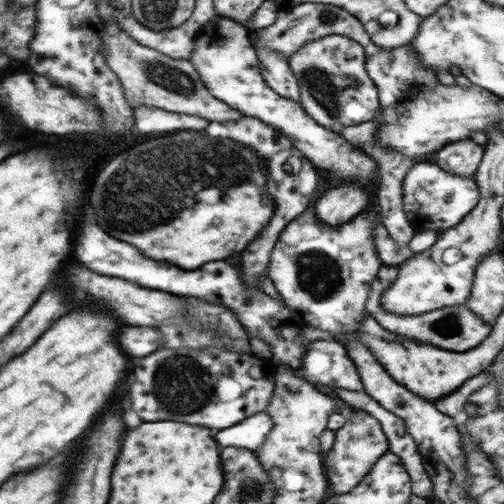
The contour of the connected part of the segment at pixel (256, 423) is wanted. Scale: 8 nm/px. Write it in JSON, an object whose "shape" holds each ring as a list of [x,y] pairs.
{"shape":[[[266,411],[242,420],[236,426],[220,430],[216,434],[216,442],[220,446],[242,446],[248,450],[256,450],[266,442],[266,436],[272,428],[272,418],[268,418]]]}

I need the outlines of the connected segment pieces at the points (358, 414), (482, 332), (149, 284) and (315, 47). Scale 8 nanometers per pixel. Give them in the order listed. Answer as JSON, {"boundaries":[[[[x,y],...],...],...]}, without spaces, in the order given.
{"boundaries":[[[[353,410],[347,413],[347,421],[342,428],[335,430],[332,448],[324,455],[323,466],[334,494],[346,494],[372,470],[376,461],[389,450],[389,440],[382,430],[380,421],[366,411]]],[[[382,265],[376,278],[371,282],[370,294],[366,300],[365,312],[368,312],[384,330],[396,333],[400,337],[406,337],[406,339],[412,339],[412,341],[430,343],[438,348],[454,352],[467,351],[469,348],[480,345],[480,342],[492,332],[495,321],[484,321],[482,317],[466,306],[467,302],[420,315],[392,314],[392,312],[384,311],[379,300],[380,292],[392,285],[398,274],[398,266]]],[[[92,216],[82,218],[82,226],[76,232],[74,254],[78,256],[82,264],[86,264],[96,274],[116,276],[116,278],[130,280],[150,290],[164,290],[178,296],[196,296],[200,300],[226,306],[238,316],[240,324],[244,326],[244,330],[250,334],[251,338],[260,338],[270,344],[275,362],[289,364],[292,369],[300,369],[303,366],[302,360],[306,354],[306,346],[310,342],[300,335],[302,322],[298,316],[284,306],[282,300],[276,300],[256,288],[248,290],[244,286],[240,270],[236,270],[234,266],[226,262],[210,262],[208,266],[202,266],[198,270],[180,270],[178,266],[168,266],[168,262],[150,260],[128,242],[120,242],[112,238],[110,234],[106,234],[104,230],[100,230],[96,220],[92,220]]],[[[339,35],[316,38],[303,42],[288,60],[300,85],[300,104],[320,126],[340,133],[344,126],[356,126],[380,114],[378,87],[366,72],[366,54],[359,42]]]]}

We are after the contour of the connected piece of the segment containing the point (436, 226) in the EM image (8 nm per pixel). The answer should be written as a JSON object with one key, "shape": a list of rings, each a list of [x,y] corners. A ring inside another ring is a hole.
{"shape":[[[432,158],[416,162],[402,182],[404,213],[413,229],[418,231],[432,229],[441,233],[456,226],[480,200],[481,190],[474,176],[449,173],[437,165]]]}

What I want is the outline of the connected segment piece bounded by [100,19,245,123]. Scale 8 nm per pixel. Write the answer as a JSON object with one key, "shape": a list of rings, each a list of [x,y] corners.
{"shape":[[[116,19],[106,22],[104,29],[101,35],[104,46],[100,51],[106,57],[106,65],[112,69],[120,85],[124,87],[126,101],[132,108],[146,105],[162,110],[164,116],[177,112],[220,123],[244,118],[244,113],[232,108],[208,91],[192,61],[170,58],[148,46],[140,45],[120,27]]]}

